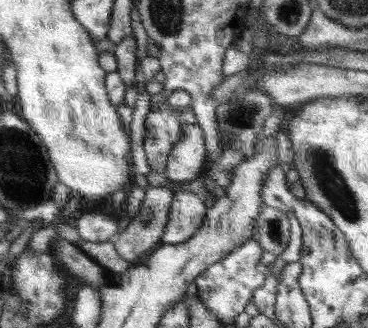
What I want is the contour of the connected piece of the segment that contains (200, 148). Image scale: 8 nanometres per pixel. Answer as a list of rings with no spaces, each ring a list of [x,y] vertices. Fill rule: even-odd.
[[[198,123],[181,129],[181,140],[168,154],[165,175],[172,183],[184,183],[198,179],[207,162],[203,131]]]

